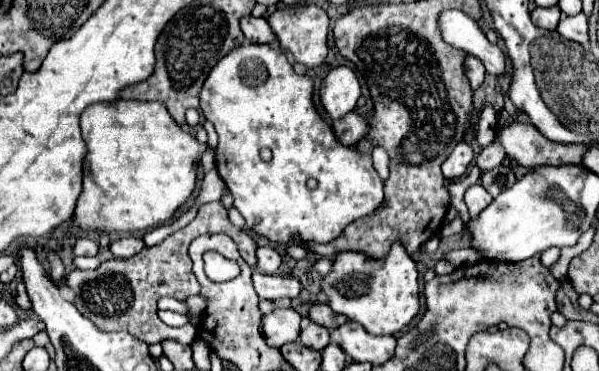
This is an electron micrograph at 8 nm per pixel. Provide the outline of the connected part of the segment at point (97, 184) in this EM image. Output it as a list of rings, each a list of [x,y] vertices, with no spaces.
[[[112,101],[112,103],[96,103],[96,105],[88,105],[82,113],[82,137],[86,141],[86,157],[84,157],[83,167],[83,189],[80,199],[78,199],[78,205],[76,205],[76,211],[74,211],[74,229],[100,229],[100,231],[142,231],[142,229],[148,229],[156,223],[164,223],[172,217],[172,213],[190,197],[194,185],[197,181],[196,165],[199,162],[202,154],[209,148],[207,144],[201,144],[186,131],[182,131],[174,119],[170,117],[170,113],[166,111],[166,107],[158,101],[150,103],[150,101]]]

